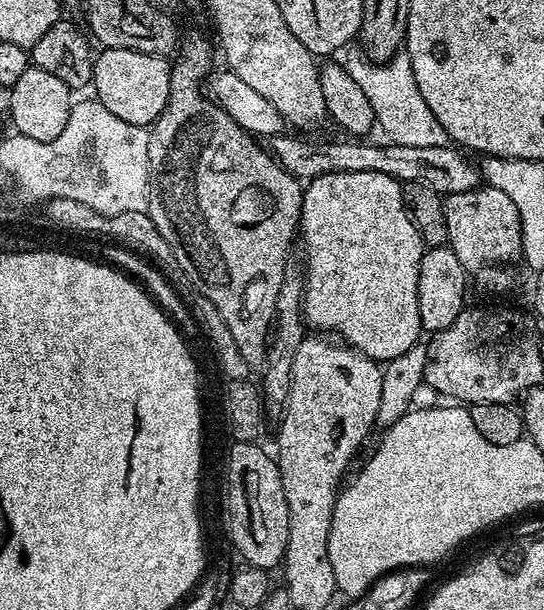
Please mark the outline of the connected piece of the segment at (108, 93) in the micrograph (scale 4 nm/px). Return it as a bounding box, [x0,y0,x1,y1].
[92,50,171,127]

